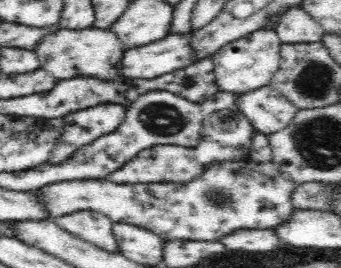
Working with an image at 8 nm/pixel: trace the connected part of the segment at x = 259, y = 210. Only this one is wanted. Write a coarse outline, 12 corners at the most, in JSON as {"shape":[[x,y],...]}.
{"shape":[[272,160],[213,163],[185,184],[69,180],[51,220],[95,210],[163,240],[219,240],[289,220]]}

